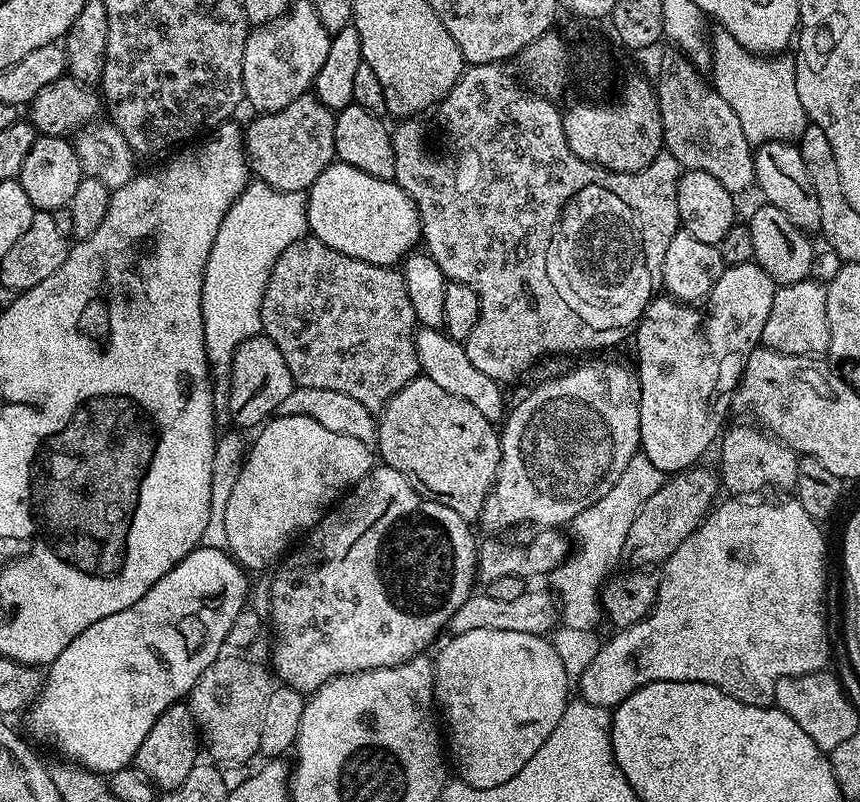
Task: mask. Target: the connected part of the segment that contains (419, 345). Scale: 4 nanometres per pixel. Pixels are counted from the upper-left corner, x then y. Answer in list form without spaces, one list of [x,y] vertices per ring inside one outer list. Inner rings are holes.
[[[417,327],[414,333],[416,341],[416,353],[423,375],[430,378],[442,390],[447,390],[449,394],[454,394],[470,406],[474,406],[482,414],[482,418],[493,422],[500,422],[505,419],[506,407],[504,408],[504,392],[501,381],[490,378],[490,374],[482,374],[482,370],[477,370],[474,362],[466,358],[466,350],[459,340],[451,340],[448,333],[439,328]]]

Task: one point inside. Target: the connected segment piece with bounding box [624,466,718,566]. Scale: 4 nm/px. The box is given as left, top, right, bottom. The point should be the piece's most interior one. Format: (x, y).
(667, 518)

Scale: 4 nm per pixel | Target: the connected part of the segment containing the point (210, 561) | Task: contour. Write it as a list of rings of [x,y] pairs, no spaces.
[[[201,546],[190,554],[186,554],[186,558],[182,558],[182,562],[178,562],[162,579],[154,582],[152,589],[142,598],[138,598],[138,602],[134,602],[134,606],[126,606],[126,610],[118,610],[118,614],[110,614],[110,618],[102,618],[98,622],[94,622],[94,626],[86,626],[86,630],[82,630],[82,634],[78,634],[78,638],[74,638],[74,642],[70,642],[70,646],[66,646],[66,650],[62,650],[62,654],[58,654],[58,658],[50,665],[43,677],[39,696],[26,712],[26,717],[28,716],[29,722],[32,723],[33,730],[38,735],[53,740],[68,755],[65,757],[69,761],[80,764],[91,772],[111,774],[119,768],[129,767],[136,759],[138,746],[142,746],[142,738],[146,738],[146,734],[150,734],[150,726],[154,726],[154,722],[158,722],[158,718],[168,707],[183,701],[192,691],[201,674],[225,651],[230,626],[234,622],[234,618],[238,618],[240,611],[249,603],[248,576],[249,573],[241,568],[225,549]]]

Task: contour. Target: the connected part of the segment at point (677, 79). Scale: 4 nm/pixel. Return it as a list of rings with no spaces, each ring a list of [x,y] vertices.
[[[671,54],[660,64],[660,77],[654,80],[656,101],[660,107],[662,130],[664,131],[664,146],[674,159],[678,161],[681,169],[702,170],[706,174],[718,178],[726,190],[733,194],[741,194],[756,182],[756,162],[753,145],[749,144],[746,134],[742,134],[742,125],[738,122],[738,114],[730,110],[730,102],[722,98],[707,79],[702,77],[701,69],[696,68],[682,55]]]

